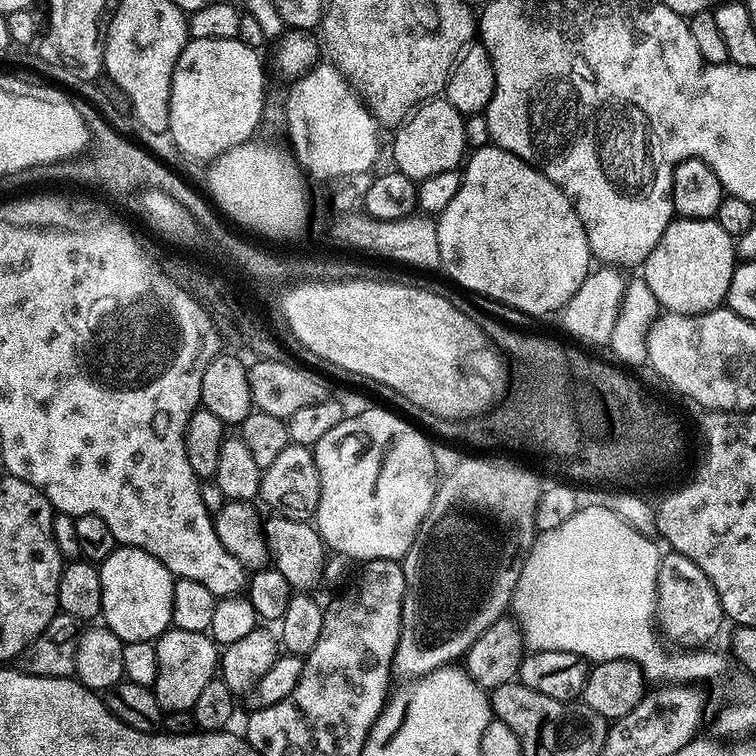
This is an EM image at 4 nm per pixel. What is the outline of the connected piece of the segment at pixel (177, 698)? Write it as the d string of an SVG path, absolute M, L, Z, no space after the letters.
M169 627L155 641L158 650L158 678L154 693L164 712L192 711L194 702L210 681L218 676L218 645L208 632Z

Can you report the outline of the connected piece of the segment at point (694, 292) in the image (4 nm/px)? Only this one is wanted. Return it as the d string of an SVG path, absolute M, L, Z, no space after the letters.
M714 218L673 219L658 246L644 259L642 277L664 312L693 316L721 307L727 301L730 278L738 263L734 238Z

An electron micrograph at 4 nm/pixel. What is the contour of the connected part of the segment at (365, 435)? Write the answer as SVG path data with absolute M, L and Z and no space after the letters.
M371 406L356 417L344 417L334 430L318 438L314 446L320 475L320 497L314 527L331 551L333 548L355 562L400 560L404 557L434 502L438 487L433 441L411 419L392 412Z

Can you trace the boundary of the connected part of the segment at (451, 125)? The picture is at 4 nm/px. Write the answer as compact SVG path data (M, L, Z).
M433 98L420 105L403 124L395 129L396 137L392 140L392 160L395 171L406 174L417 182L426 178L434 178L434 174L442 174L446 170L457 170L465 163L466 145L464 142L464 117L450 102L443 98Z

